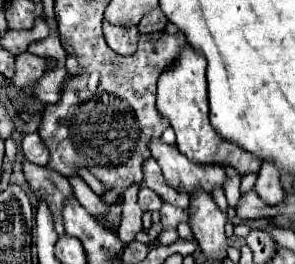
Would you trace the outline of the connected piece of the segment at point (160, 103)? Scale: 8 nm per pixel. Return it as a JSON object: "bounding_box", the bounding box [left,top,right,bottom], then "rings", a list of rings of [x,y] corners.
{"bounding_box":[156,47,260,175],"rings":[[[186,47],[180,55],[180,59],[160,75],[160,95],[156,101],[156,109],[164,119],[170,121],[174,133],[176,133],[176,145],[182,155],[186,155],[190,161],[204,163],[204,151],[206,151],[206,163],[216,163],[222,167],[232,167],[240,175],[258,173],[260,161],[246,153],[238,146],[218,137],[208,121],[208,95],[206,95],[206,59],[198,55],[192,47]]]}

